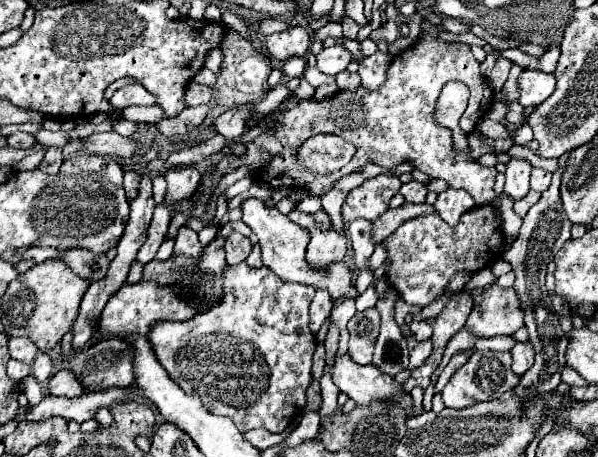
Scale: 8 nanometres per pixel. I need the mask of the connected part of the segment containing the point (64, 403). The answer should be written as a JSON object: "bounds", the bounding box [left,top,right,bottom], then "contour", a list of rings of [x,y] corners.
{"bounds":[25,388,137,422],"contour":[[[111,388],[99,390],[91,394],[83,394],[77,398],[55,398],[53,394],[45,396],[33,410],[25,416],[25,420],[43,420],[49,416],[63,416],[65,420],[85,422],[97,414],[101,408],[109,408],[115,402],[127,400],[127,396],[137,396],[135,390],[129,388]]]}

